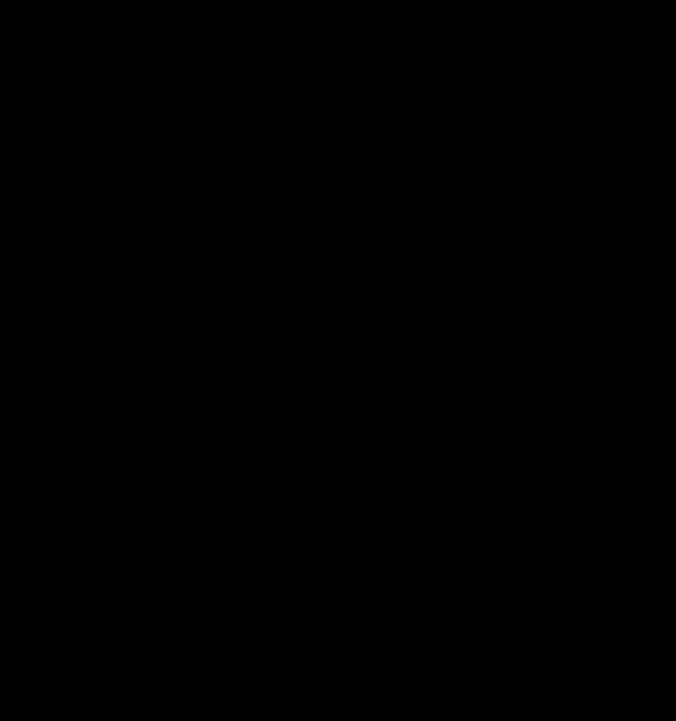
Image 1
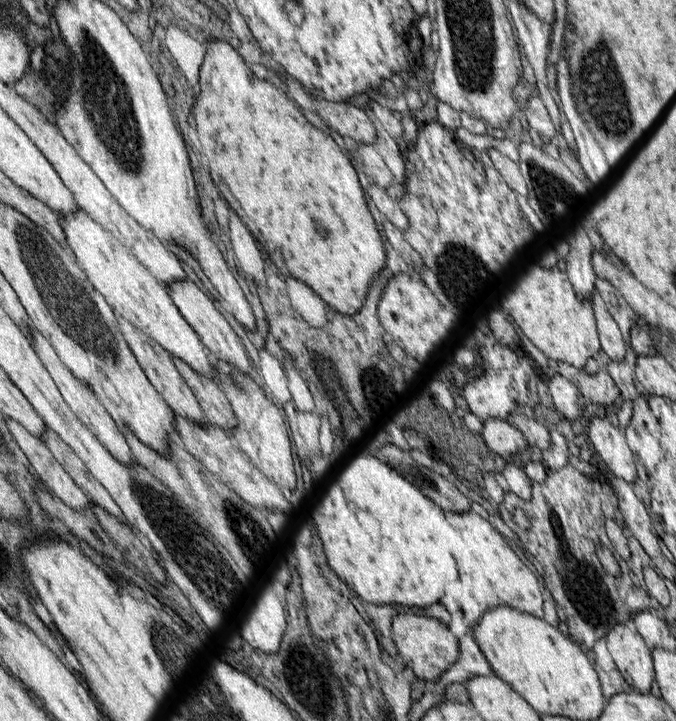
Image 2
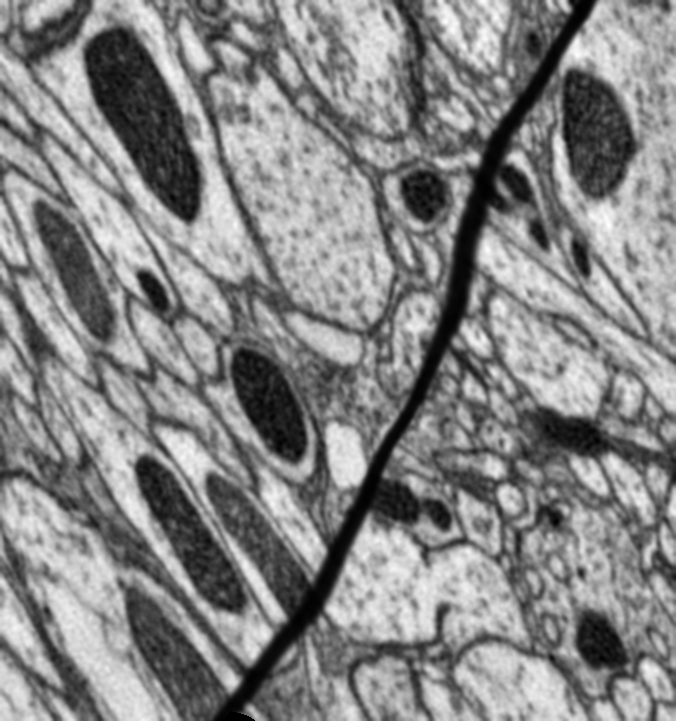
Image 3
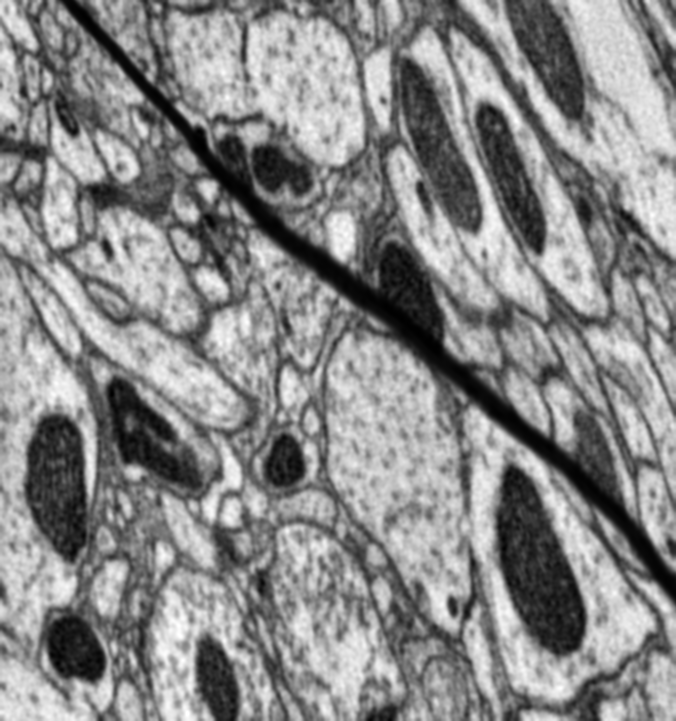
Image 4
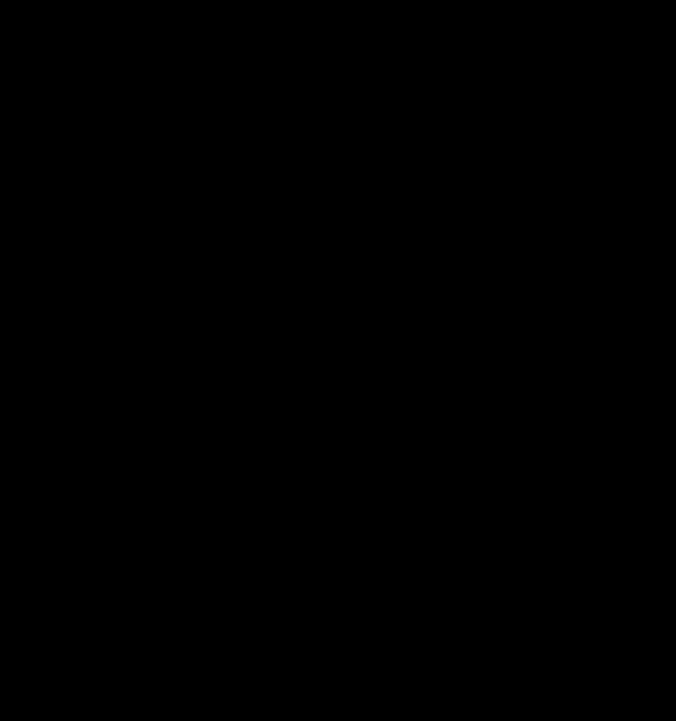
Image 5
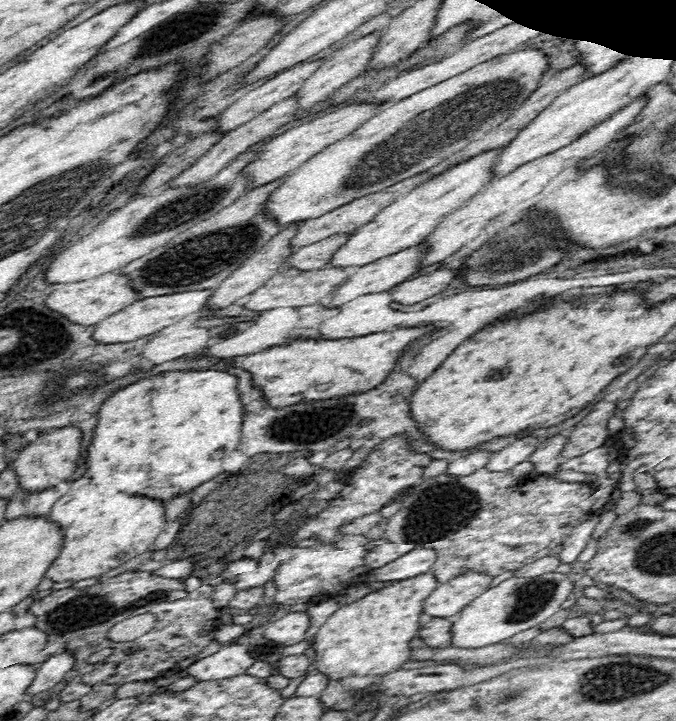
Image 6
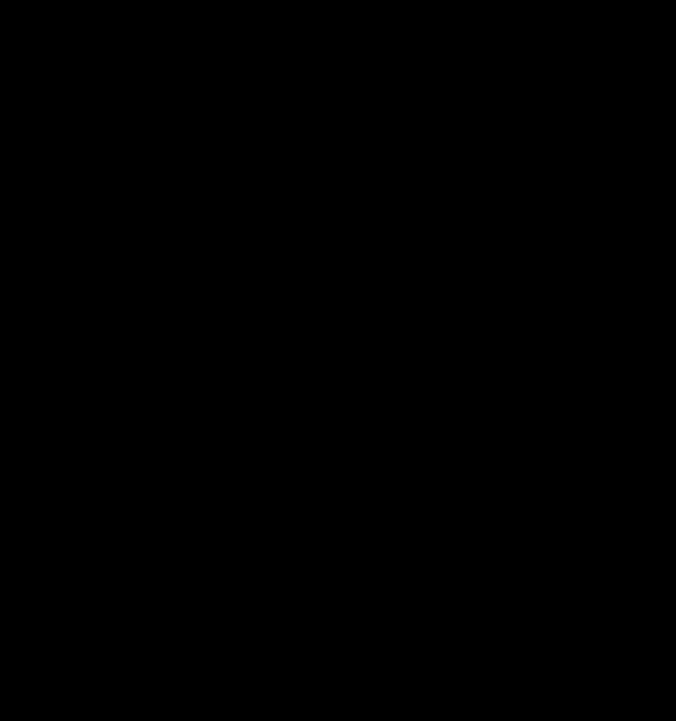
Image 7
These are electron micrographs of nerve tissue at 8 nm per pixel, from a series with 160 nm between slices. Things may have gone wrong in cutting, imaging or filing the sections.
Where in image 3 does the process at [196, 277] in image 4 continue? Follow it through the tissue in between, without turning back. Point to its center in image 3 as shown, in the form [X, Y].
[475, 338]

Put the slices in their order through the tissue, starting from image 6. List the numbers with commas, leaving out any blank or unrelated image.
6, 2, 3, 4

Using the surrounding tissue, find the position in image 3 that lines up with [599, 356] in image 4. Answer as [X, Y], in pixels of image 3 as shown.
[82, 373]

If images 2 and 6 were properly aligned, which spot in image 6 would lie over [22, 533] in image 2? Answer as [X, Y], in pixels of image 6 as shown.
[217, 51]

